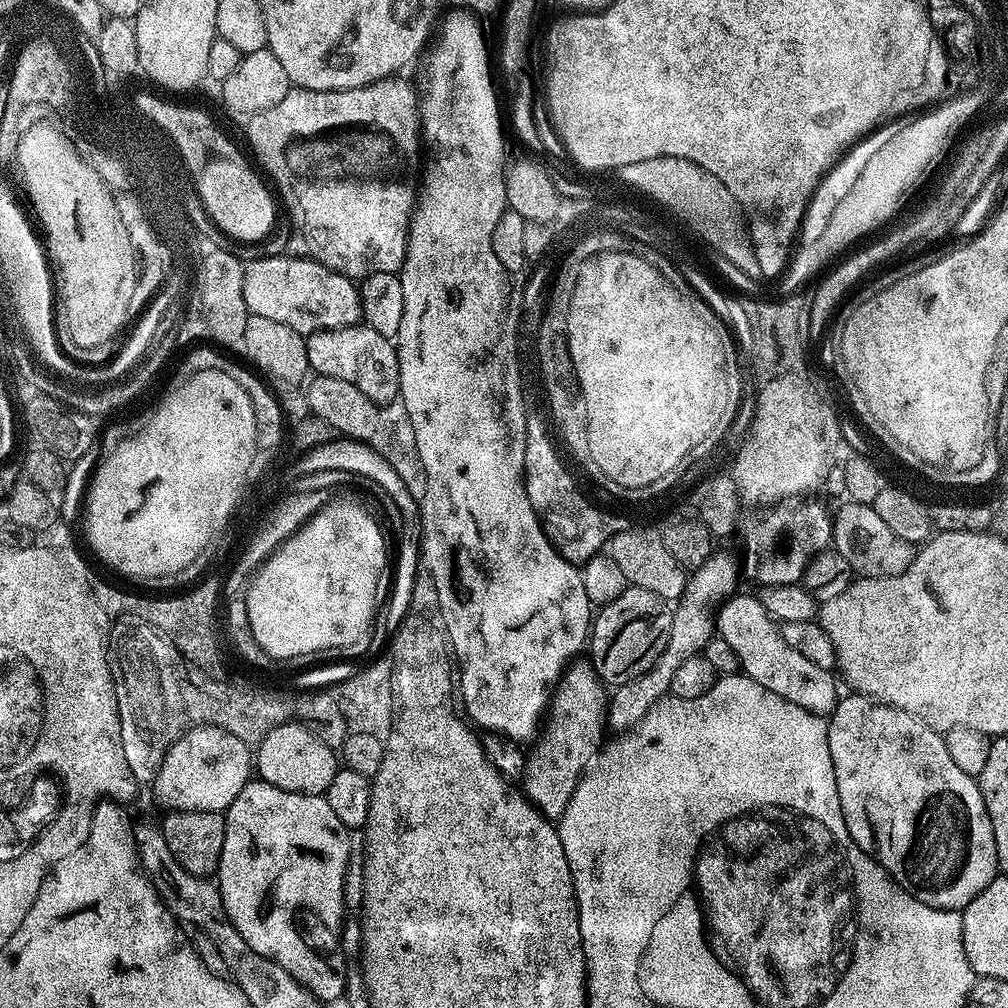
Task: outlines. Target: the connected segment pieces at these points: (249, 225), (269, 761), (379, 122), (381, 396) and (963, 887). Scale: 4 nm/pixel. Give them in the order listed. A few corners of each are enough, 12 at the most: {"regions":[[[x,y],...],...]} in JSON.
{"regions":[[[247,163],[213,167],[203,193],[217,229],[264,240],[276,204]],[[307,723],[270,730],[254,752],[259,779],[323,796],[338,767]],[[404,78],[247,117],[311,255],[399,273],[418,200]],[[363,323],[307,337],[317,376],[377,406],[400,395],[396,345]],[[841,695],[846,830],[918,902],[998,875],[977,777],[914,714]]]}

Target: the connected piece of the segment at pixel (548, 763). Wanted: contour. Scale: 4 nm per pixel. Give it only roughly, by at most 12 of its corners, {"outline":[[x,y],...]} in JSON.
{"outline":[[591,659],[556,681],[522,791],[558,818],[606,743]]}

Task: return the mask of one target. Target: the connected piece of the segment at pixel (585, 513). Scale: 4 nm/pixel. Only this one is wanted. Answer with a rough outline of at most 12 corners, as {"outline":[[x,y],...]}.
{"outline":[[529,419],[524,493],[556,553],[582,566],[622,520],[592,512]]}

